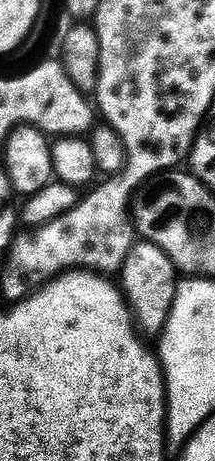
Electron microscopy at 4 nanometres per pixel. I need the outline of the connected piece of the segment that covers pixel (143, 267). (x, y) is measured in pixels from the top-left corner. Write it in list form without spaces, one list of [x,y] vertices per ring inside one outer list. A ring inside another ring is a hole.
[[[140,240],[133,245],[131,252],[126,256],[124,266],[118,272],[118,282],[141,335],[156,340],[163,334],[166,320],[174,308],[174,292],[177,281],[176,265],[158,244]]]

